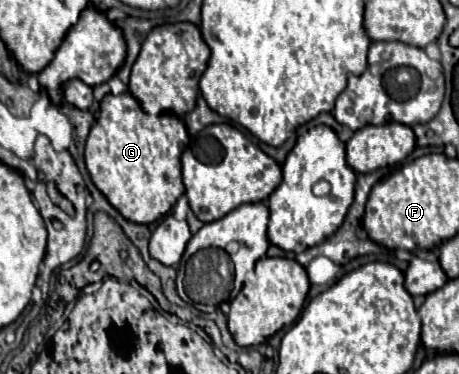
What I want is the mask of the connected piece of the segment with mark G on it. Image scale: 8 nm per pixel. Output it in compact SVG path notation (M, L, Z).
M124 92L124 94L118 94L118 96L114 96L114 94L106 94L104 100L100 102L100 116L98 116L98 120L94 122L94 126L92 126L90 134L88 134L84 158L86 158L86 168L88 168L88 174L90 174L92 182L94 182L94 186L106 196L106 200L108 200L108 202L110 202L110 204L112 204L112 206L114 206L114 208L116 208L116 210L118 210L128 222L136 222L136 224L152 224L152 222L156 222L158 218L162 218L164 214L168 214L168 212L174 208L176 200L184 194L180 156L182 156L186 144L188 144L188 130L186 130L184 122L178 120L176 116L164 116L164 120L148 120L148 116L142 112L140 104L136 102L136 98L134 98L130 92Z

